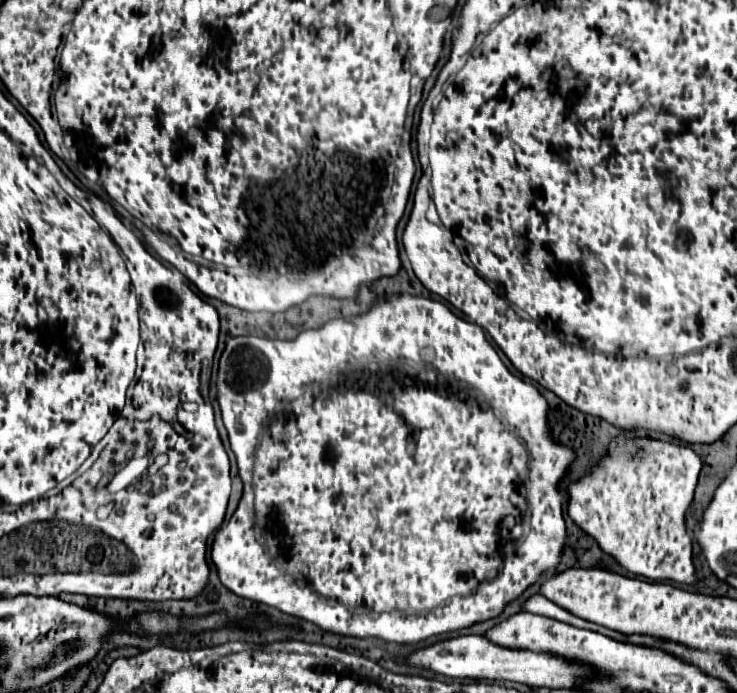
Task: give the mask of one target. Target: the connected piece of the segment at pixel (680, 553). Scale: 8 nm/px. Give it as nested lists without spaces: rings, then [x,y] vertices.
[[[619,434],[619,438],[609,444],[609,452],[601,460],[601,466],[595,466],[589,476],[569,486],[569,516],[625,570],[653,581],[671,580],[679,584],[695,584],[691,538],[685,530],[685,512],[691,504],[701,466],[703,460],[685,444],[661,442],[653,438],[627,438],[625,434]]]

